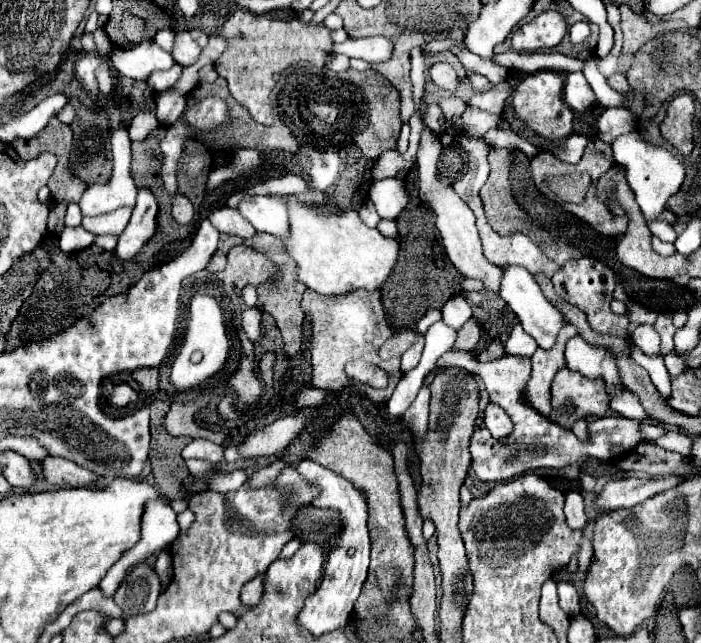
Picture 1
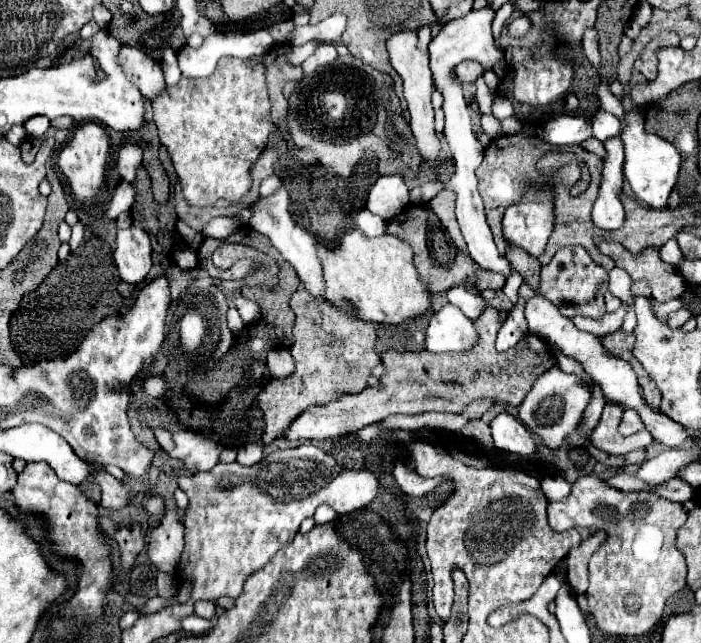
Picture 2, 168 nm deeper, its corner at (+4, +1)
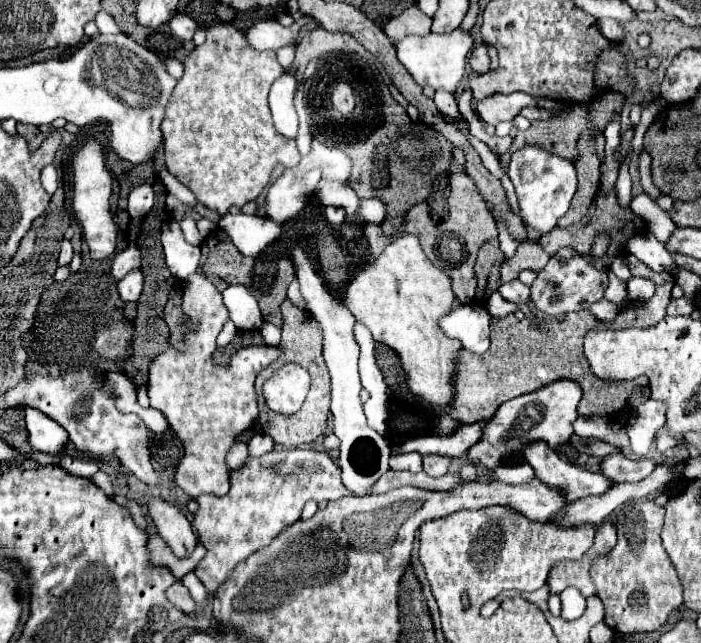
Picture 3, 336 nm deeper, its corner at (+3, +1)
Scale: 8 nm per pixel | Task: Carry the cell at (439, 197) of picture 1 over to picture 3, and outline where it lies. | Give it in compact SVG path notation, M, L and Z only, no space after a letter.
M412 5L400 15L392 17L386 23L384 33L390 37L390 41L400 39L400 35L428 35L430 25L432 25L432 17L424 15L418 5Z

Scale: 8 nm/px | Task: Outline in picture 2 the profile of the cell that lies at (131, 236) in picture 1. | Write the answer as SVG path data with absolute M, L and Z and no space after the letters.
M131 225L129 229L118 230L115 263L119 277L125 283L141 283L151 269L151 239L145 229Z

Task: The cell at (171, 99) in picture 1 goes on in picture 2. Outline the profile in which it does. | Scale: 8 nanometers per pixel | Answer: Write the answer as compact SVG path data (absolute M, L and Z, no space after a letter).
M123 45L119 51L119 63L121 63L121 69L125 71L125 75L131 79L131 83L149 101L155 101L161 93L165 93L167 83L163 79L161 65L155 59L147 57L139 49Z

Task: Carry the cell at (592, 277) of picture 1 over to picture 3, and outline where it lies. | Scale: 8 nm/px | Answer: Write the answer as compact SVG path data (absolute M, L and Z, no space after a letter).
M566 247L560 249L556 255L550 257L548 265L538 273L530 287L530 299L534 307L550 317L560 317L572 311L584 311L592 303L600 301L604 297L604 291L608 287L608 275L606 271L598 269L592 261L584 259L578 251Z

